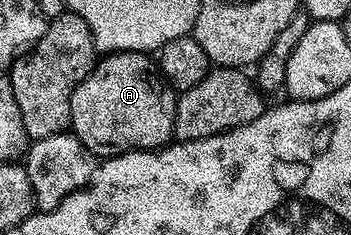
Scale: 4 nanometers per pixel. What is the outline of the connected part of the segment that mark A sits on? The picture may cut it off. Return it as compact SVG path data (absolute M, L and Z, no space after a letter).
M112 51L103 54L72 93L70 126L76 138L96 157L123 155L129 151L156 151L174 139L176 92L165 79L155 60L140 51Z

